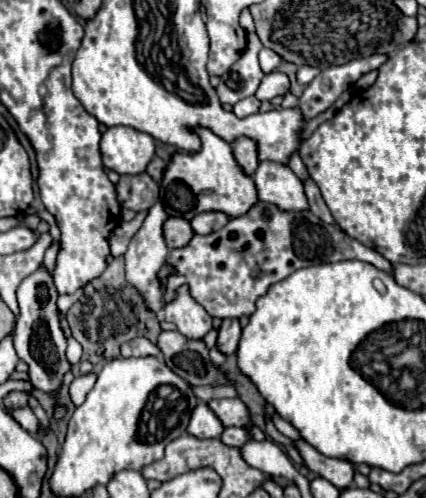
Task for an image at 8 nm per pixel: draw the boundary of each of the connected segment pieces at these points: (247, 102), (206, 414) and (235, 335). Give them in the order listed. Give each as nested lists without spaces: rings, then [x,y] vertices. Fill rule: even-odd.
[[[246,97],[234,105],[234,113],[236,113],[236,117],[248,117],[248,115],[256,113],[258,107],[260,107],[260,101],[256,97]]]
[[[200,401],[192,413],[188,433],[198,439],[212,439],[212,437],[220,437],[222,431],[224,431],[224,427],[222,427],[220,419],[212,413],[212,409],[208,409],[208,405],[204,401]]]
[[[224,319],[218,331],[218,349],[226,355],[234,353],[238,349],[240,337],[242,337],[242,327],[238,319]]]

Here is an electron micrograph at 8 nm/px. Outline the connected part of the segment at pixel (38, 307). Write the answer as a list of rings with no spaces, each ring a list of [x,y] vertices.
[[[38,269],[32,275],[28,275],[18,291],[18,305],[20,305],[20,317],[16,321],[16,335],[14,335],[14,349],[16,355],[28,363],[30,383],[48,395],[58,395],[60,387],[64,385],[64,375],[72,369],[72,365],[66,359],[66,347],[68,341],[60,329],[58,313],[56,313],[56,287],[52,285],[52,277],[46,269]]]

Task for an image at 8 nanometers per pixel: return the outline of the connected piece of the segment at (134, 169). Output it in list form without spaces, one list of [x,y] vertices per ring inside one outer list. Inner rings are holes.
[[[110,127],[100,141],[102,163],[120,175],[144,173],[156,155],[156,143],[148,133],[132,127]]]

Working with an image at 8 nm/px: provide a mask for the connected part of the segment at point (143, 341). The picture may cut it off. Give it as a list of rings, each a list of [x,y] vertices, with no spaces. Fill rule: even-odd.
[[[136,337],[128,343],[124,343],[120,347],[120,351],[122,351],[122,357],[146,357],[146,355],[160,357],[162,355],[160,349],[154,343],[150,343],[146,337]]]

